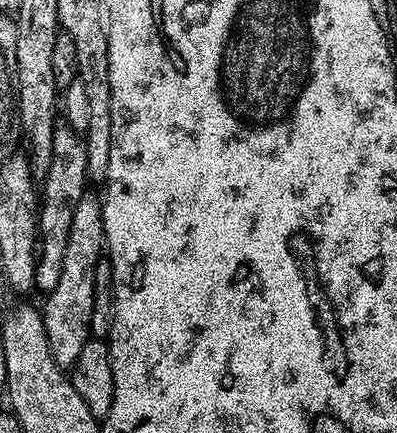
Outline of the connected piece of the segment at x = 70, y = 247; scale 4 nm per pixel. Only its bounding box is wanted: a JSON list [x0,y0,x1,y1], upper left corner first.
[42,193,105,369]

